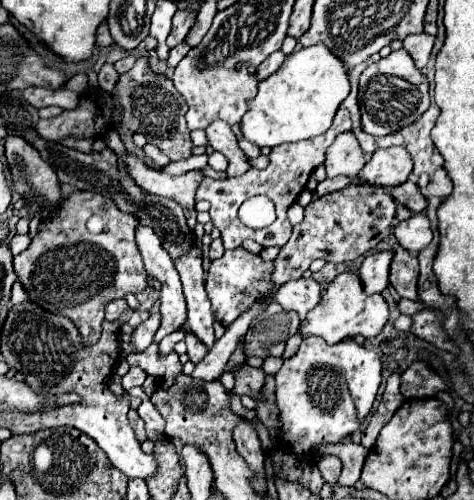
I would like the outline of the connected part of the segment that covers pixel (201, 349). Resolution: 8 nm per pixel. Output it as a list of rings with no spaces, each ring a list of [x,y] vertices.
[[[187,332],[187,336],[185,336],[185,344],[187,344],[187,354],[189,354],[189,358],[191,358],[195,364],[207,354],[207,346],[205,346],[197,336],[191,336],[189,332]]]

